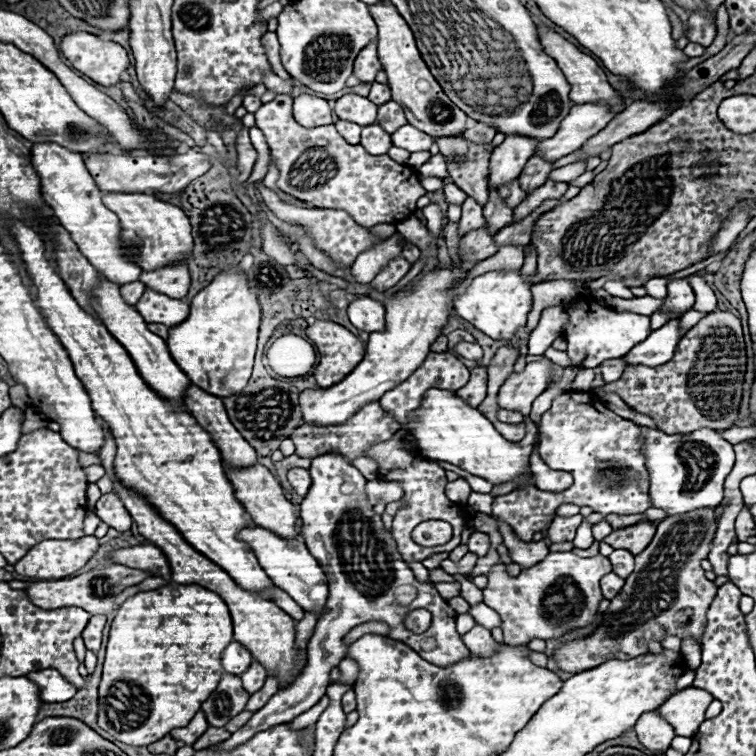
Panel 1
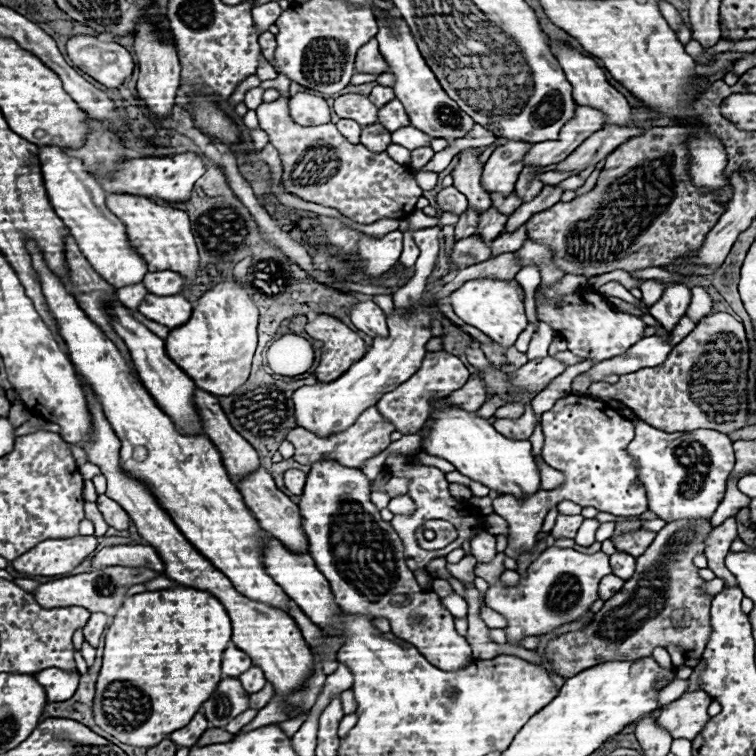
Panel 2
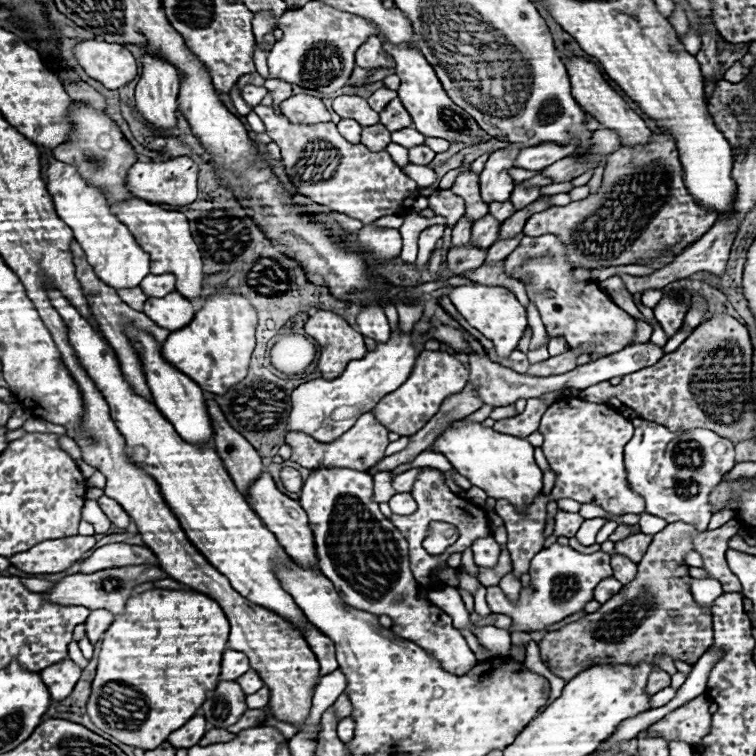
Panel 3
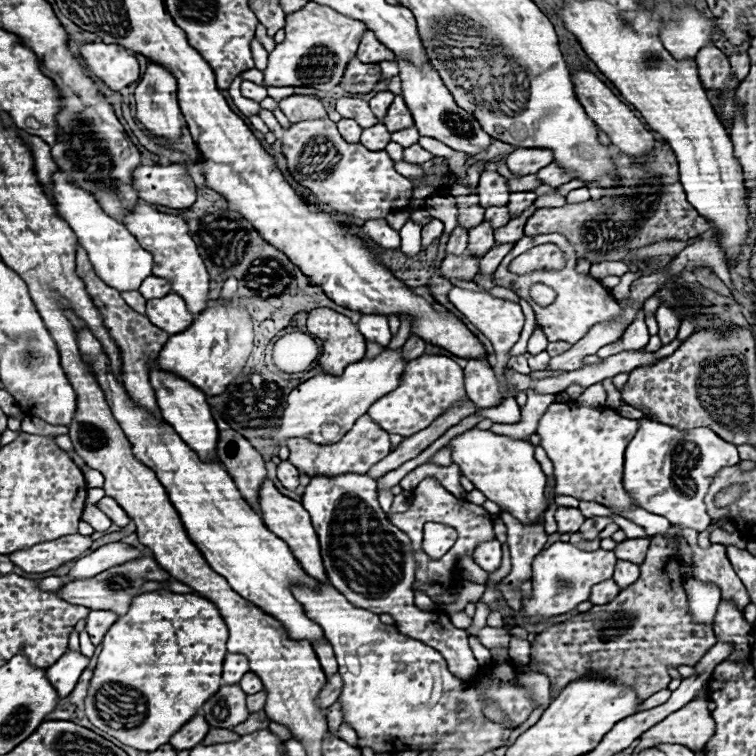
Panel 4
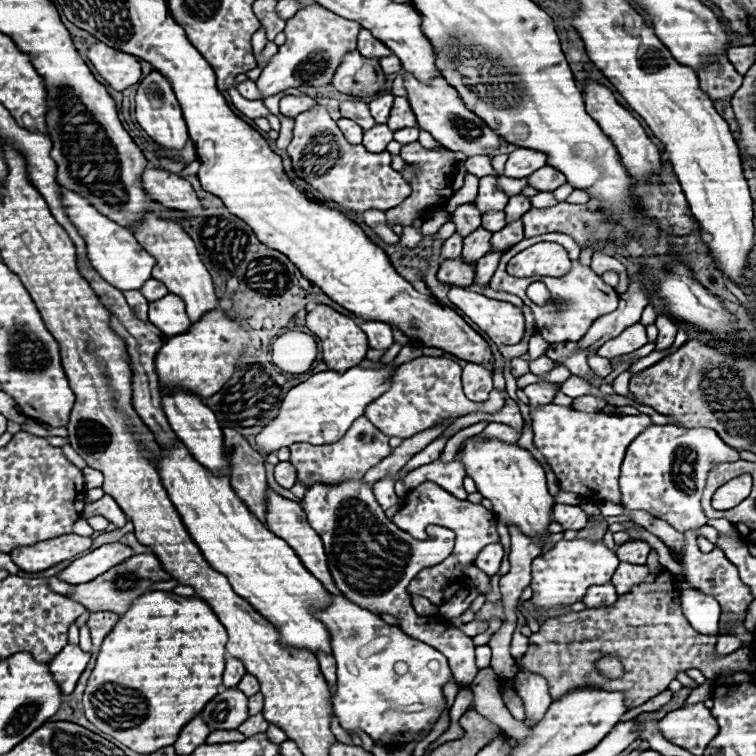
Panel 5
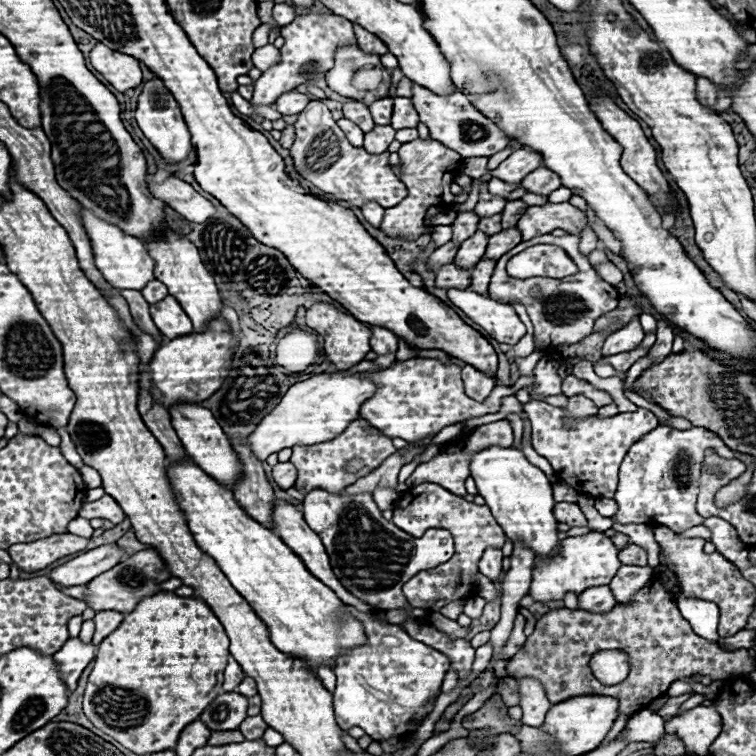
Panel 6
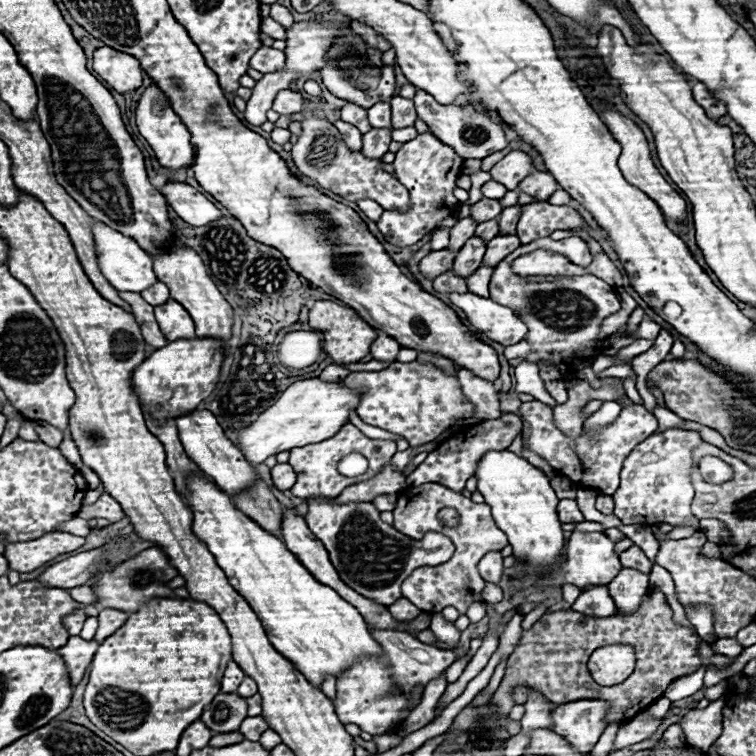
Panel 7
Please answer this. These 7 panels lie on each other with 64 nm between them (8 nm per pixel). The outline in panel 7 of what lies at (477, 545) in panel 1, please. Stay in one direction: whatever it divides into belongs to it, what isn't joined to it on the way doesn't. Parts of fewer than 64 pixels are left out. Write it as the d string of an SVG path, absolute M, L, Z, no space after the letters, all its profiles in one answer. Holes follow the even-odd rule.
M496 552L496 554L486 554L486 556L478 562L478 572L480 572L480 576L482 576L484 582L498 584L500 578L502 578L502 572L504 572L500 552Z

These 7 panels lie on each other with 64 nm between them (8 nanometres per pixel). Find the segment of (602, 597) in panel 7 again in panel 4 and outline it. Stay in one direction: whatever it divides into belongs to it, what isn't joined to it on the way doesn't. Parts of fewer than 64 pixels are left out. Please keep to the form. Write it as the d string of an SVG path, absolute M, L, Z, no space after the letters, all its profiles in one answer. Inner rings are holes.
M604 580L604 582L596 584L596 586L592 586L588 600L590 600L594 606L598 606L598 604L608 604L608 602L612 602L612 600L616 598L618 592L620 592L620 588L616 586L616 582Z

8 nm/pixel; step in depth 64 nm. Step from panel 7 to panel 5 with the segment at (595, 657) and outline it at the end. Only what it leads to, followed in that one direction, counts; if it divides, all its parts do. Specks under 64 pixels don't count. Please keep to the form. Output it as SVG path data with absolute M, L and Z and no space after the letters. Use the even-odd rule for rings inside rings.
M602 656L596 662L596 668L608 680L618 680L624 674L624 666L622 666L622 662L616 656Z

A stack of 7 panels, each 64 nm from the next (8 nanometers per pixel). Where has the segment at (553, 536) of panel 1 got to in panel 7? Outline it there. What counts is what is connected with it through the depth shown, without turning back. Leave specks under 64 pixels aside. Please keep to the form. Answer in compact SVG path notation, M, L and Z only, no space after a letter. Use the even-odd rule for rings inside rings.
M564 500L564 502L560 502L558 504L558 518L560 518L562 524L568 524L568 522L584 522L584 516L578 510L576 500Z

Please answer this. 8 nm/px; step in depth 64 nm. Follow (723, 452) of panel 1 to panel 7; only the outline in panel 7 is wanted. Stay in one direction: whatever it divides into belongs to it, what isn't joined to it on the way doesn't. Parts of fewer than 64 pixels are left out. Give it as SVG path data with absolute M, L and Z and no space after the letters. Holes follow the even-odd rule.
M664 430L660 434L648 436L640 446L636 446L624 462L620 474L620 488L612 494L614 516L624 524L680 524L692 518L690 504L694 498L694 488L690 482L692 446L700 444L702 436L694 430Z

